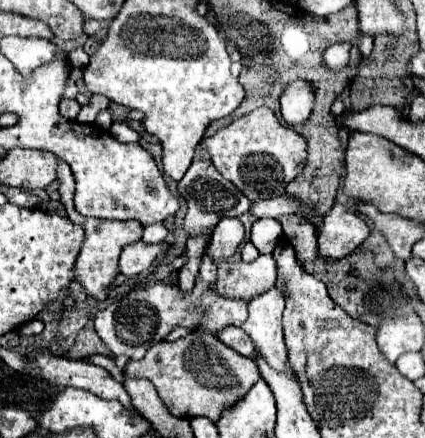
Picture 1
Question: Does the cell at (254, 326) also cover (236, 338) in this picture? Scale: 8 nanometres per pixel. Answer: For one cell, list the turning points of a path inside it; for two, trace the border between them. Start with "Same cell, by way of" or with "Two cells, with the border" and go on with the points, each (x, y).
Two cells, with the border (240, 326), (250, 336), (250, 339), (252, 339), (252, 341), (254, 342), (255, 350)

